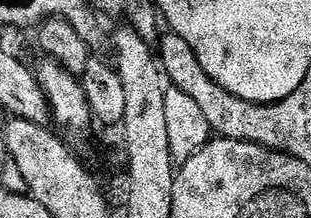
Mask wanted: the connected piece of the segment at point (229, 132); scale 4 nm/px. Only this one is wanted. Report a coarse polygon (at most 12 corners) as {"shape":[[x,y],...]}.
{"shape":[[168,29],[158,54],[173,87],[213,132],[258,143],[270,113],[224,89]]}

